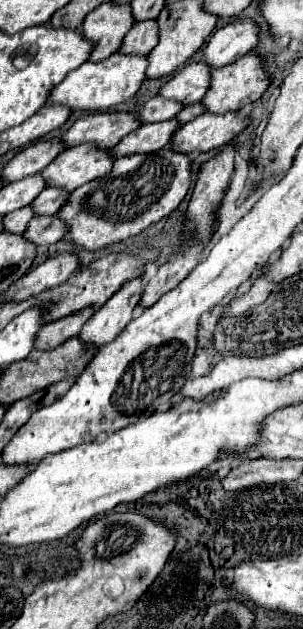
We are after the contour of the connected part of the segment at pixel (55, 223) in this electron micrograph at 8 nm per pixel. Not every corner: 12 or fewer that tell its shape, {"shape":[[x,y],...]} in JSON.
{"shape":[[38,215],[24,237],[52,245],[68,233],[58,215]]}

